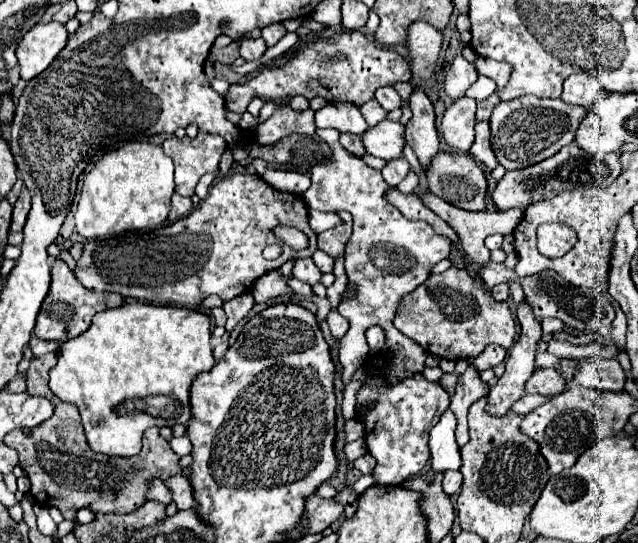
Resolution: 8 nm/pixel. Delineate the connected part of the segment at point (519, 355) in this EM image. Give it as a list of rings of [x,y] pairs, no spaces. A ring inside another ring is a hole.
[[[529,304],[517,306],[517,318],[521,322],[521,336],[509,352],[509,358],[505,362],[505,374],[497,380],[497,384],[489,390],[489,396],[487,396],[487,414],[491,414],[491,416],[505,416],[509,412],[511,404],[525,394],[523,386],[525,386],[527,378],[533,374],[533,364],[535,364],[535,354],[537,354],[535,346],[541,338],[541,322],[539,322],[539,318],[535,318]]]

